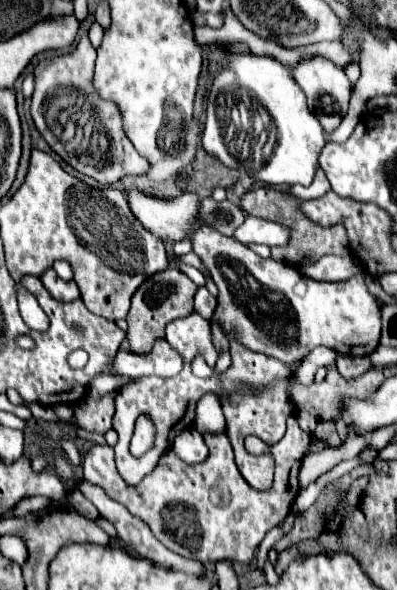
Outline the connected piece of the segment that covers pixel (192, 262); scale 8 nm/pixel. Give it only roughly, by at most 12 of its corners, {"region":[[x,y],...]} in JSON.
{"region":[[193,251],[180,256],[185,264],[195,267],[203,275],[210,276],[207,268]]}

